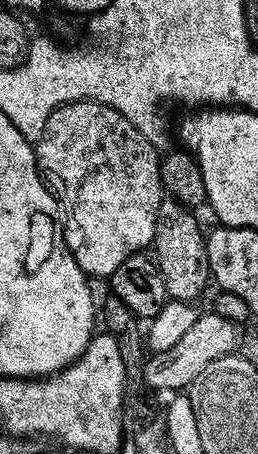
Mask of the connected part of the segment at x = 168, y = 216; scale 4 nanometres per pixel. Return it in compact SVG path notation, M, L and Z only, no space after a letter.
M166 199L159 210L157 229L153 239L155 259L165 275L165 285L169 291L170 301L178 304L193 304L211 288L209 259L207 258L206 233L201 233L201 224L190 209Z

